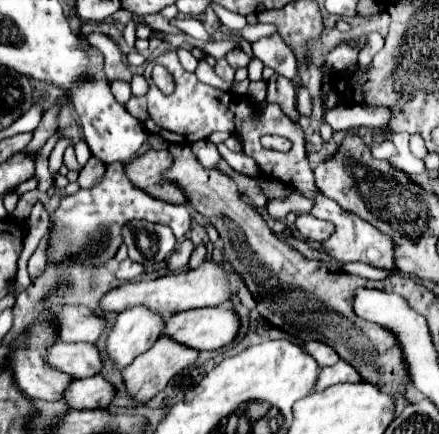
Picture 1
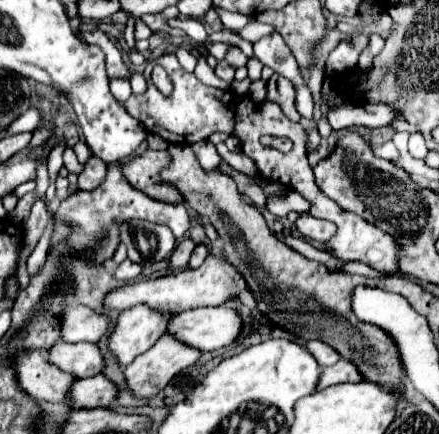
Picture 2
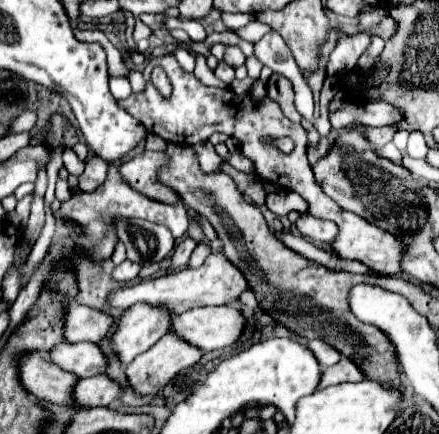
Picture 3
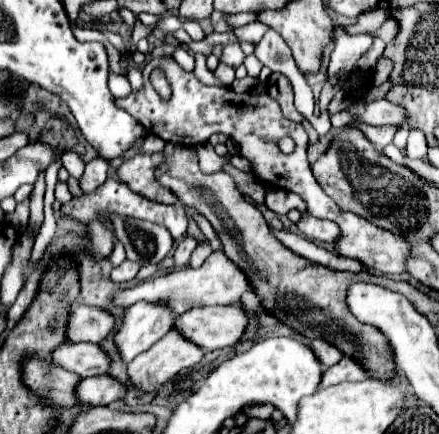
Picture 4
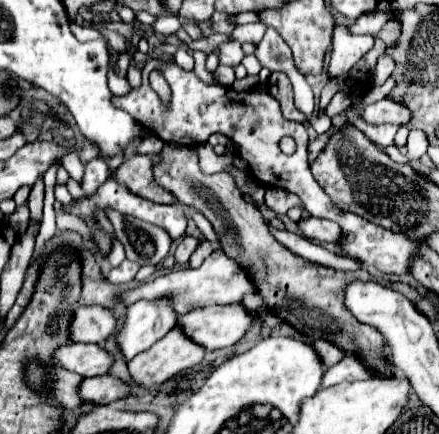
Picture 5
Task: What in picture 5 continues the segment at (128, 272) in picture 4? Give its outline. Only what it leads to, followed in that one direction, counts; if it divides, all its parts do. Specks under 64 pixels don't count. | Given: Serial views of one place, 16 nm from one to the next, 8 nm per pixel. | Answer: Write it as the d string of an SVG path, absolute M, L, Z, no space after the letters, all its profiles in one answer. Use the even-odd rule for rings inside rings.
M124 260L118 268L112 268L108 272L108 282L110 284L128 284L134 280L136 272L140 270L140 266L136 262L130 262L130 260Z

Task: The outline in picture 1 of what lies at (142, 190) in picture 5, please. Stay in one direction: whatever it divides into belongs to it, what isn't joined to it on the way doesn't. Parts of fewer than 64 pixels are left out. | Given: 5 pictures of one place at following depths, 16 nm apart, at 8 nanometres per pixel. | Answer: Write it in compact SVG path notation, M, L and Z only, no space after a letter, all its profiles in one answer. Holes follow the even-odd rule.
M148 150L142 156L134 158L132 162L124 164L124 174L128 180L144 190L146 194L170 202L170 204L184 204L184 194L180 188L174 188L174 184L168 184L162 180L162 170L172 164L172 158L168 156L166 150Z

